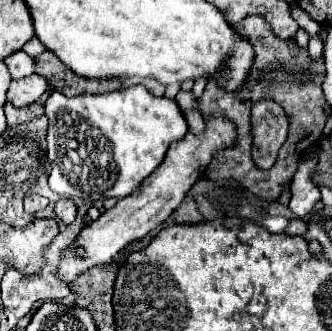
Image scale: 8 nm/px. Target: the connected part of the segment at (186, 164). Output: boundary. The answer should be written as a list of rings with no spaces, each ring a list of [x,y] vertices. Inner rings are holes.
[[[205,117],[205,123],[207,123],[207,131],[203,135],[195,137],[187,133],[187,139],[183,139],[183,143],[171,145],[171,151],[167,151],[167,159],[163,161],[163,167],[159,167],[159,171],[155,171],[155,175],[151,175],[151,179],[147,179],[147,183],[143,183],[143,187],[139,187],[135,195],[121,199],[113,209],[107,209],[97,221],[83,227],[83,231],[73,241],[73,245],[67,251],[63,251],[59,265],[59,279],[69,283],[93,265],[113,263],[123,247],[143,239],[147,233],[151,233],[171,217],[171,213],[183,201],[185,193],[191,189],[191,185],[203,177],[213,153],[223,147],[229,147],[235,141],[235,129],[231,127],[231,123],[227,123],[227,119]],[[75,247],[85,249],[83,259],[73,253]]]

